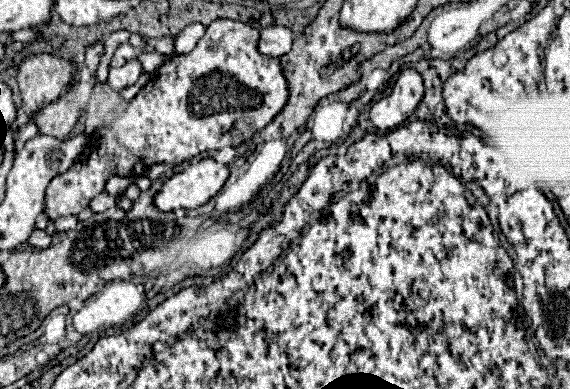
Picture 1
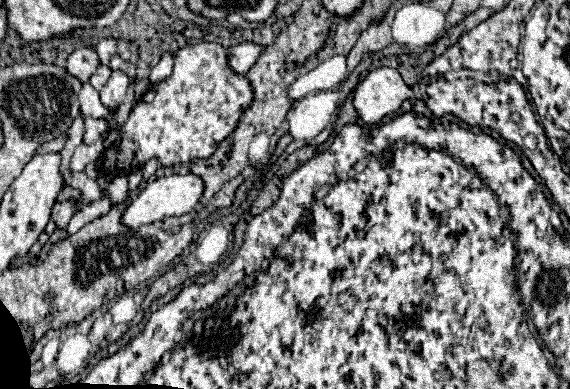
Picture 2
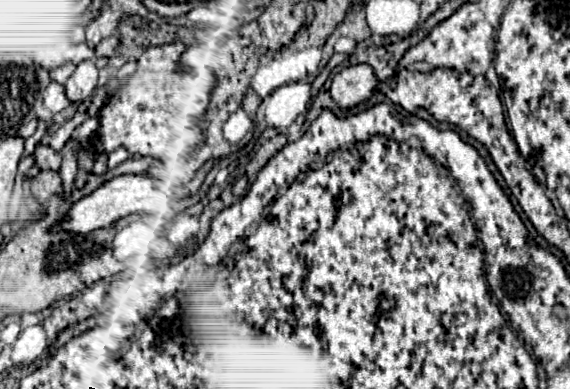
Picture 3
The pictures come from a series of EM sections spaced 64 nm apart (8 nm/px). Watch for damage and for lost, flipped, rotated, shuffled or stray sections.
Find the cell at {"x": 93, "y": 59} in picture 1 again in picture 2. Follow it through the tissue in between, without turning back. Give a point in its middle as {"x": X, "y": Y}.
{"x": 84, "y": 63}

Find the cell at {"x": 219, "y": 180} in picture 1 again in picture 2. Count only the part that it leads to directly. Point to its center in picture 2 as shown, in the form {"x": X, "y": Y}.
{"x": 175, "y": 195}

